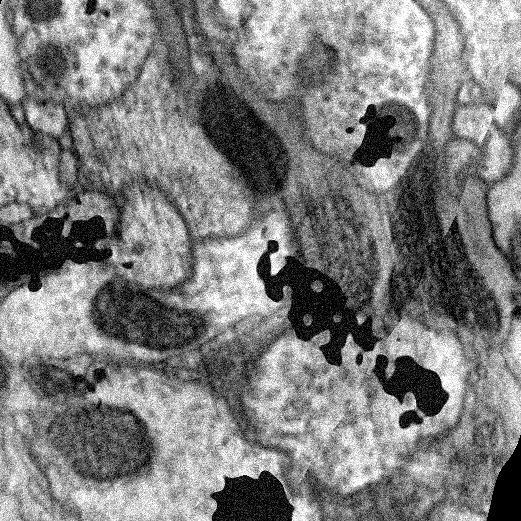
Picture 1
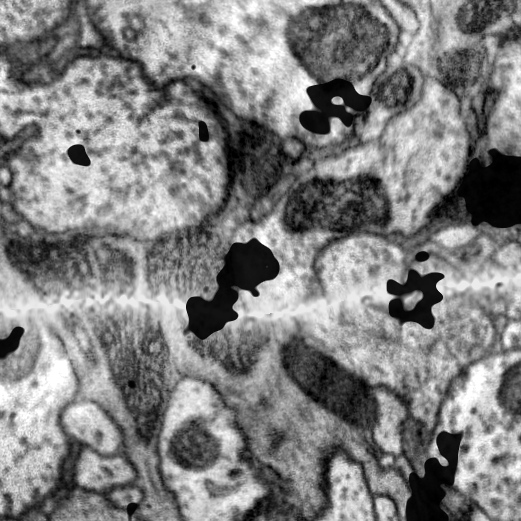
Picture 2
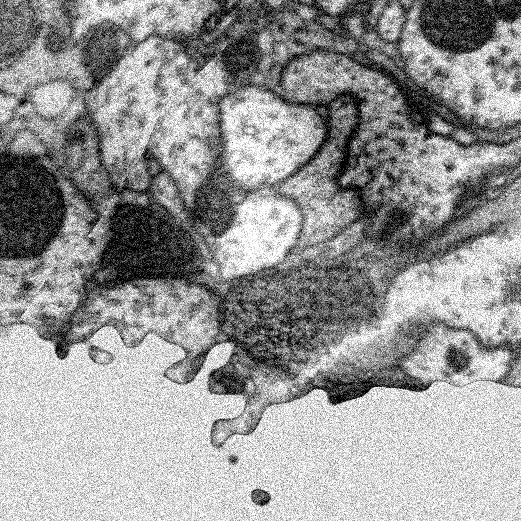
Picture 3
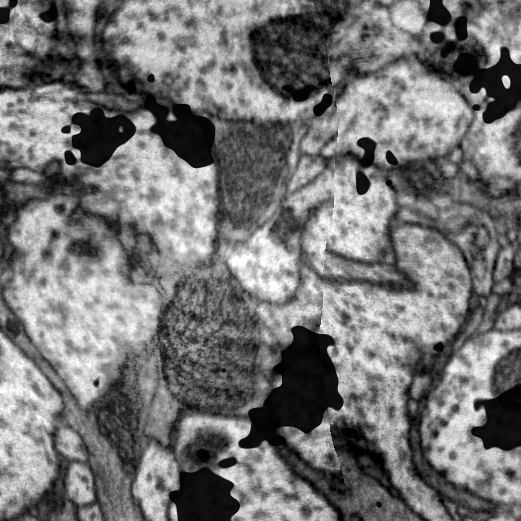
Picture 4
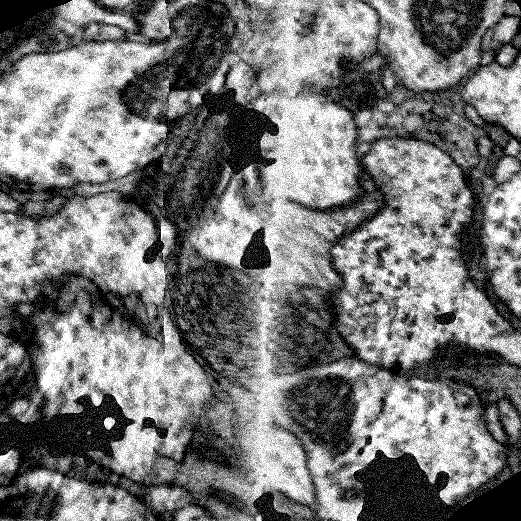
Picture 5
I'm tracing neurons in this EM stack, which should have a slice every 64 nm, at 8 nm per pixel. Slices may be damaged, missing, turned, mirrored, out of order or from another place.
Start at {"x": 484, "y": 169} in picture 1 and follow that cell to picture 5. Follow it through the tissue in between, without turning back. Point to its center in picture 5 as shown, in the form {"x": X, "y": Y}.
{"x": 164, "y": 498}

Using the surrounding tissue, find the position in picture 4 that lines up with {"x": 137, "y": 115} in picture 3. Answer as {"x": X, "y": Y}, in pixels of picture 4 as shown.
{"x": 399, "y": 108}

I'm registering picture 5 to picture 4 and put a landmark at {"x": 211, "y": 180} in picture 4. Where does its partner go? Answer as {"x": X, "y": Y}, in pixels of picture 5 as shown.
{"x": 152, "y": 223}

